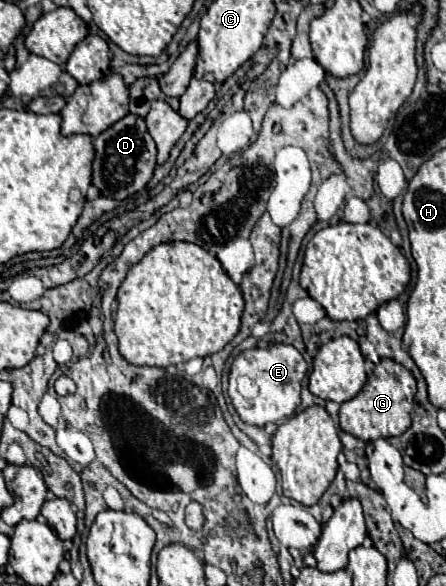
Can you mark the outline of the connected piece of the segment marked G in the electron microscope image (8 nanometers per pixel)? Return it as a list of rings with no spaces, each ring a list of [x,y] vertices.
[[[383,358],[375,366],[375,370],[369,376],[367,384],[363,386],[363,390],[355,398],[341,404],[339,426],[341,426],[341,430],[345,430],[365,442],[373,442],[377,438],[401,436],[411,424],[415,392],[417,392],[417,382],[415,382],[413,374],[399,362],[393,362],[391,358]]]

